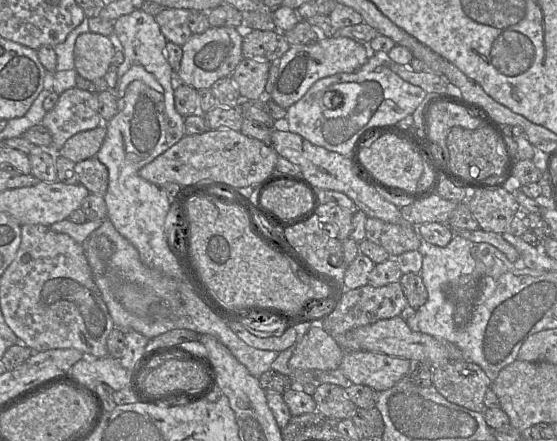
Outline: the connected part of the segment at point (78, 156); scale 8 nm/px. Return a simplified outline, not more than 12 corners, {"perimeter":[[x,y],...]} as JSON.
{"perimeter":[[106,124],[69,138],[58,153],[74,163],[95,157]]}

